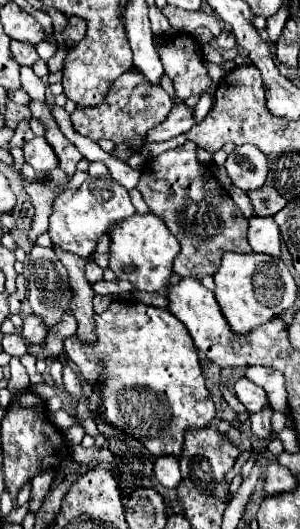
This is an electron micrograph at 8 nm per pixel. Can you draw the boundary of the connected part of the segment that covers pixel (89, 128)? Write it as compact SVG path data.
M132 67L112 83L102 105L76 107L76 111L70 117L74 129L92 141L110 139L114 143L124 143L130 149L140 151L148 143L148 131L168 117L172 105L174 101L162 87L148 87L148 83L144 83L144 75L140 75L140 71Z

